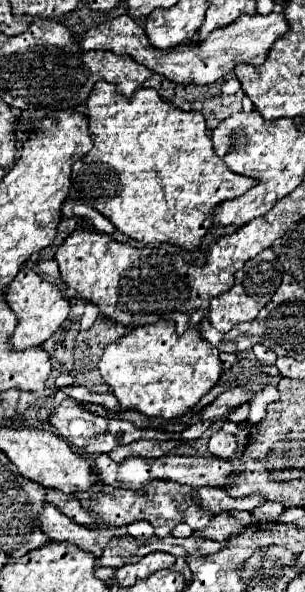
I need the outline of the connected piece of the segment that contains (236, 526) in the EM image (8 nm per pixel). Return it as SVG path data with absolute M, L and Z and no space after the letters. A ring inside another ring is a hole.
M220 513L220 515L214 515L212 521L210 521L210 527L208 529L202 529L202 531L194 531L194 535L198 537L208 537L208 539L216 539L216 541L226 541L234 535L240 535L246 527L255 525L257 522L254 520L247 524L234 519L230 515Z

